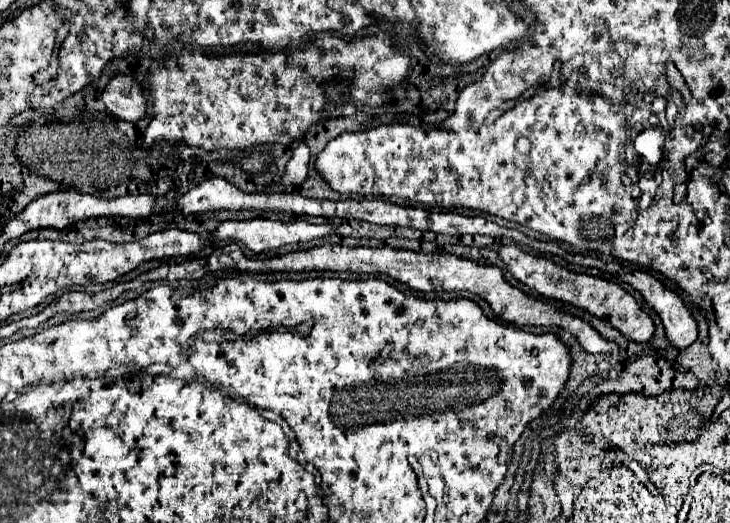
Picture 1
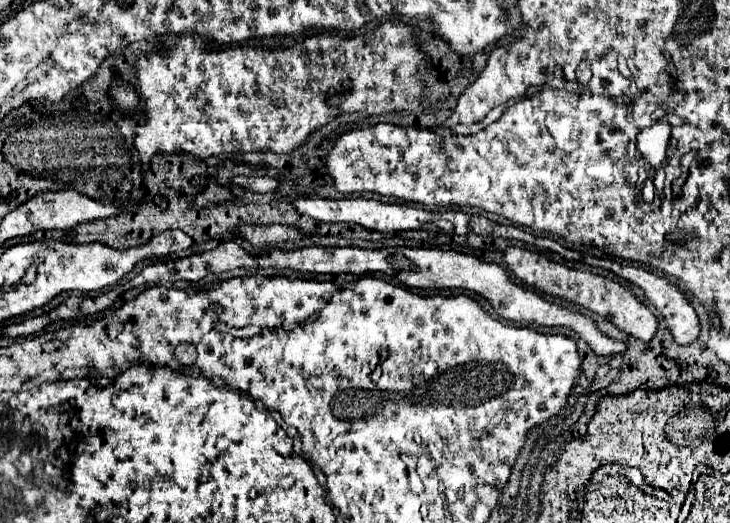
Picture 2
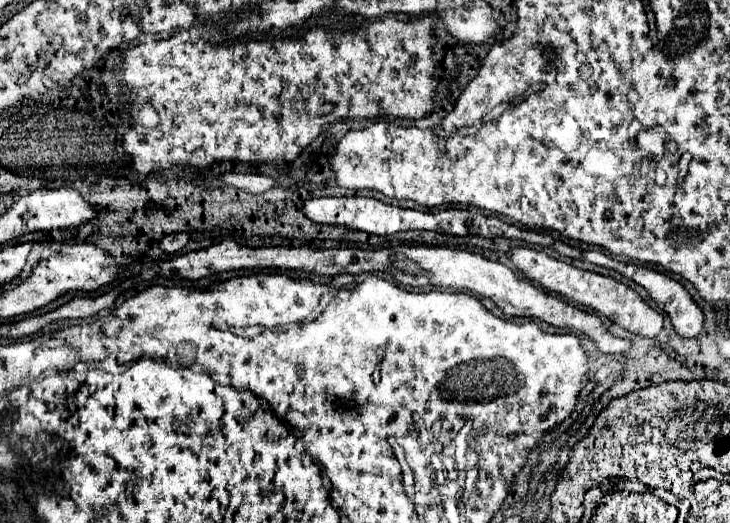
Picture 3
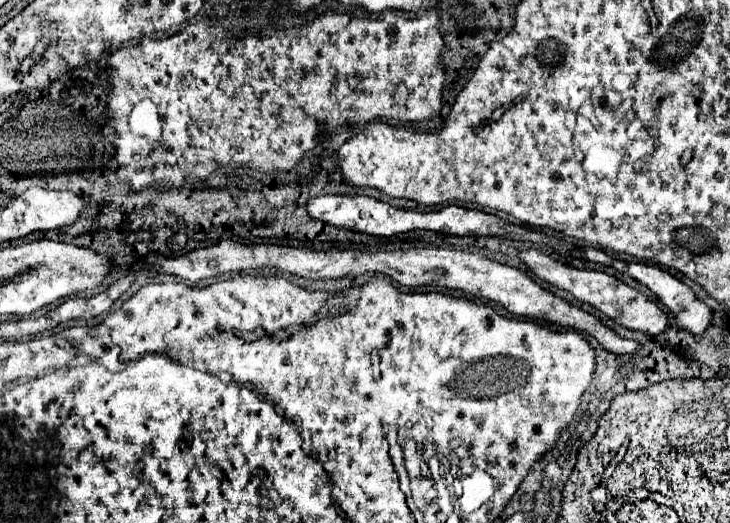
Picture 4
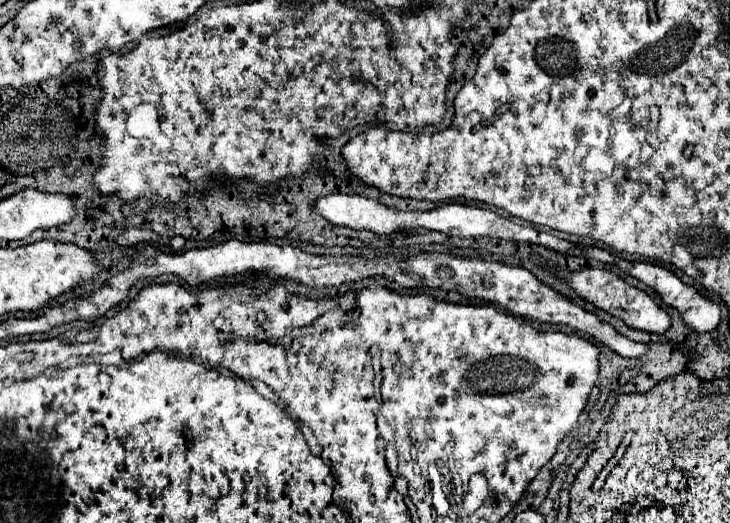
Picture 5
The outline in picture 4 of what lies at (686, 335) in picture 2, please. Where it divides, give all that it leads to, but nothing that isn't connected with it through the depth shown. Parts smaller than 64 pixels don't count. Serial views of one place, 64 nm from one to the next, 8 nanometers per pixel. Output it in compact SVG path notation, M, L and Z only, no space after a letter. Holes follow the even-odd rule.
M614 260L614 268L616 268L618 272L630 270L630 278L634 278L634 280L642 282L644 286L648 286L648 288L652 290L652 294L656 294L656 298L658 298L664 306L670 308L670 312L672 312L674 318L676 318L676 324L678 324L682 330L686 330L686 332L690 332L690 334L702 334L702 332L710 326L712 310L710 310L706 304L702 304L702 302L694 296L694 292L692 292L686 284L682 284L678 278L674 278L670 272L664 272L664 270L660 270L658 266L640 264L640 262L630 262L630 264L628 264L628 262L622 262L622 260Z

